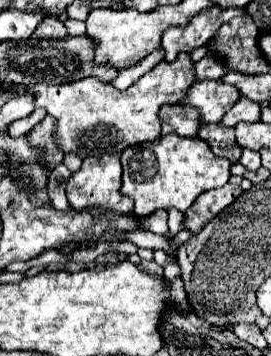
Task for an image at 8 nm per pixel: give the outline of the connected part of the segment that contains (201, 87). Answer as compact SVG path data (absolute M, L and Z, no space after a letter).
M202 80L190 86L186 96L180 100L180 106L196 108L202 124L218 124L238 98L240 94L236 86L222 84L220 80Z

